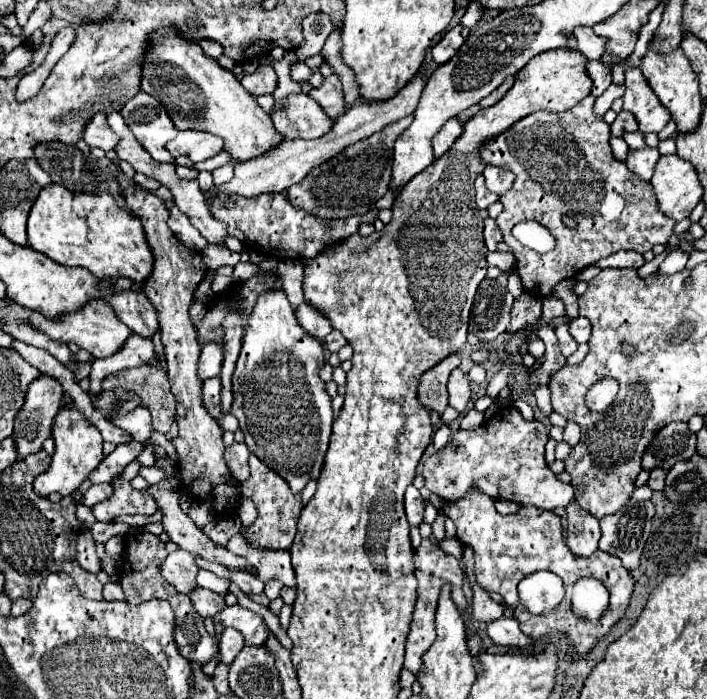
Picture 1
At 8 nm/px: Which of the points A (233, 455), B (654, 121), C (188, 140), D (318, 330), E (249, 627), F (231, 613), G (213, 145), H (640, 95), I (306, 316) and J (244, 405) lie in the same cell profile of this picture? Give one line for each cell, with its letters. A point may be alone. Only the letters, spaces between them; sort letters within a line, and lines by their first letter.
A
B H
C G
D I
E F
J

